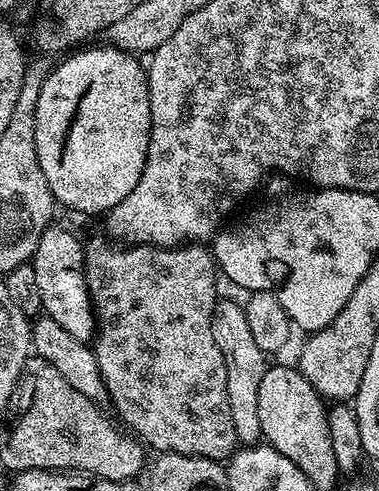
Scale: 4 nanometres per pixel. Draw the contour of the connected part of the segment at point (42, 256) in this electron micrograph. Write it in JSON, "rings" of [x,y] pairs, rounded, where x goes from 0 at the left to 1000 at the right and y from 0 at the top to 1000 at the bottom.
{"rings":[[[129,458],[113,481],[103,481],[103,497],[82,527],[108,629],[116,646],[145,652],[145,660],[198,684],[198,692],[232,699],[256,668],[256,642],[235,603],[235,582],[224,576],[224,503],[216,487],[203,487],[177,462],[150,458]]]}

